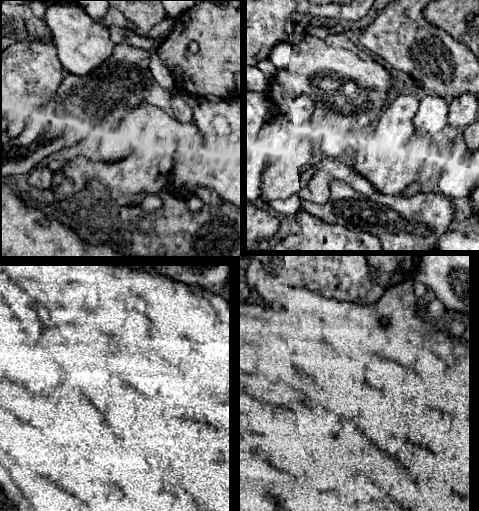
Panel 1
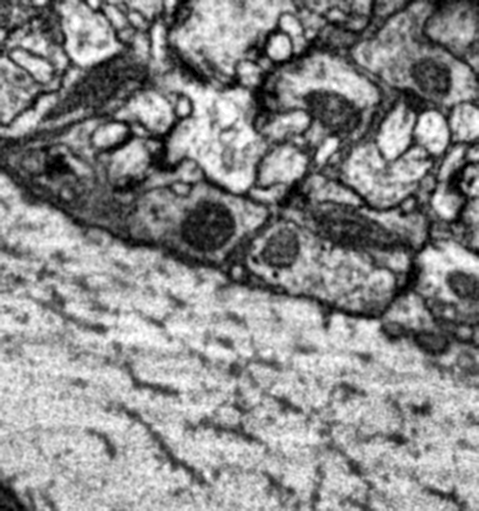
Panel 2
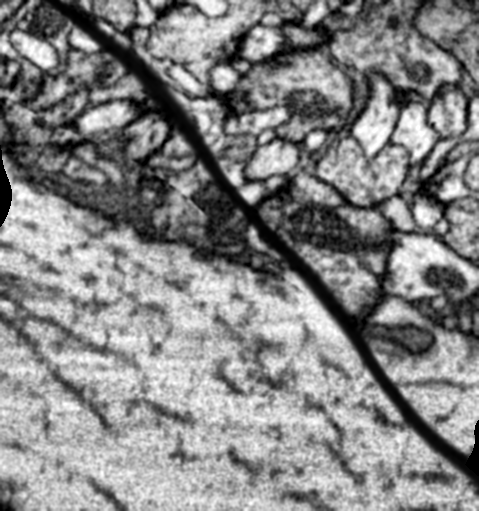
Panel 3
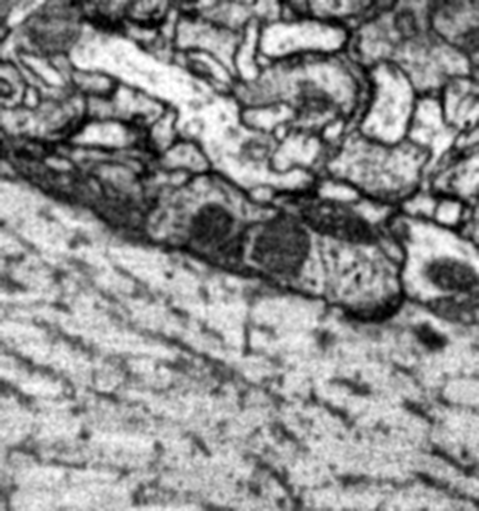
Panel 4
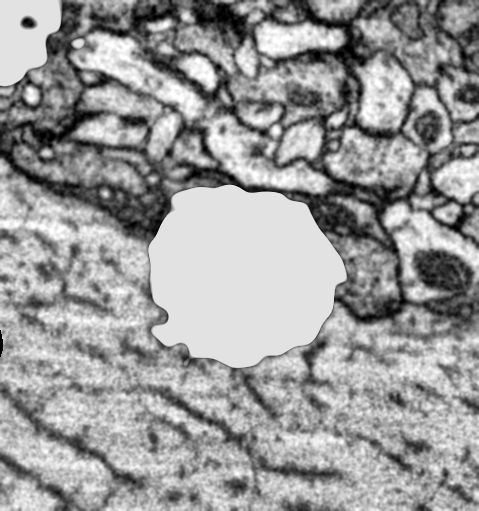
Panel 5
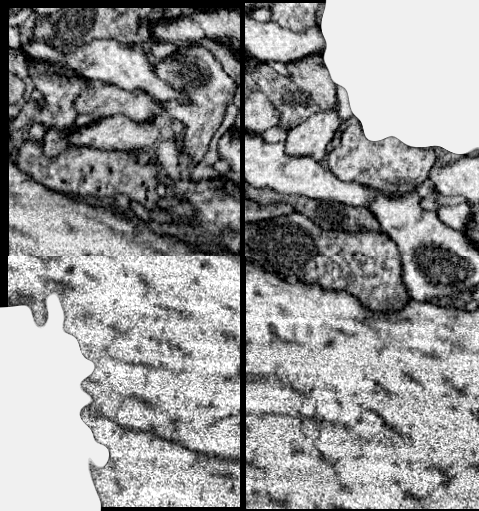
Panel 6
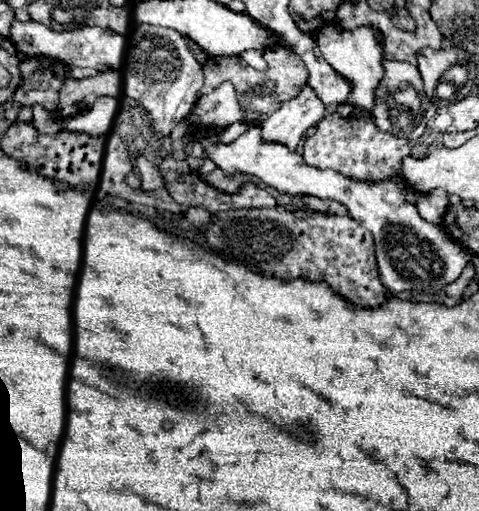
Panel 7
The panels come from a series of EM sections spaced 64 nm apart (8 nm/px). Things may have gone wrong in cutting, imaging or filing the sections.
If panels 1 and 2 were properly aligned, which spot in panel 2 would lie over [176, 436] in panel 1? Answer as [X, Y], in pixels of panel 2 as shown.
[180, 413]

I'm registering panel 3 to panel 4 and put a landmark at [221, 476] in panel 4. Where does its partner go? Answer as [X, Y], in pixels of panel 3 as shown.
[239, 475]

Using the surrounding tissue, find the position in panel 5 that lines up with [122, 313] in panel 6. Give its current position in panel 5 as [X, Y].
[114, 318]

